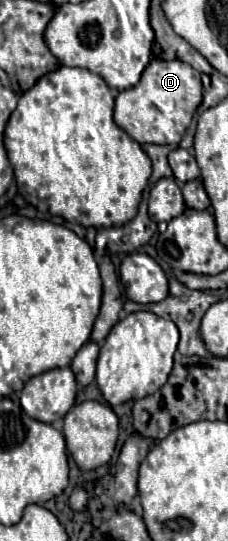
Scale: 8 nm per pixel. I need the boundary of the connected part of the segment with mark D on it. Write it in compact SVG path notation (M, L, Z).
M153 59L139 85L125 89L115 99L115 123L127 131L137 143L155 143L155 145L173 145L177 147L189 127L195 109L201 105L203 87L199 73L183 61L163 61Z

